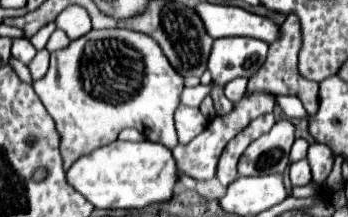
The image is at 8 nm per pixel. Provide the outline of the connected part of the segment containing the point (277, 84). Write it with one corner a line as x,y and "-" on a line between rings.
287,16
287,20
279,28
279,38
269,44
269,54
267,54
265,64
261,66
261,70
257,74
253,74
249,78
247,90
265,90
265,92
271,92
275,96
281,96
281,94
285,94
285,96
297,96
303,102
307,114
315,114
317,108
319,108
319,100
317,100
317,96
319,96
319,84
311,82
311,80
305,80
303,76
299,76
299,70
297,70
299,48
301,48
299,20
295,16

